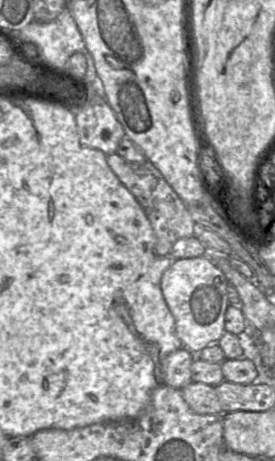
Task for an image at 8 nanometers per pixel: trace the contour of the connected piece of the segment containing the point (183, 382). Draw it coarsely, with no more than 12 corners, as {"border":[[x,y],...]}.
{"border":[[185,347],[162,362],[163,382],[181,389],[192,382],[196,355]]}

